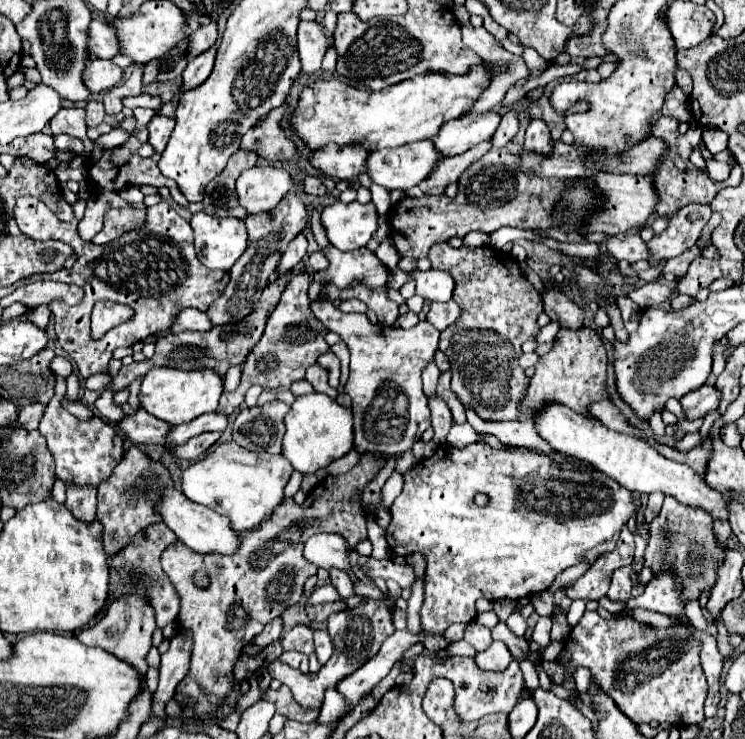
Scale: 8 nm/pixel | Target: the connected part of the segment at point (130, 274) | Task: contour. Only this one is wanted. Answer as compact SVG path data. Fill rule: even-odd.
M36 196L18 198L14 206L14 218L22 234L26 234L32 240L66 242L74 248L78 260L70 270L62 268L54 274L36 274L20 280L8 290L14 290L18 286L36 280L58 280L66 284L76 284L84 290L84 298L80 304L66 308L66 314L54 314L54 316L56 316L56 336L60 348L68 354L68 358L76 362L78 372L84 378L88 378L92 374L108 372L108 362L112 360L110 356L118 346L132 346L134 342L140 342L148 336L168 334L178 312L186 308L196 308L200 312L206 312L208 306L214 302L214 298L218 298L218 294L222 294L222 290L226 288L228 272L210 270L198 262L194 252L192 228L188 220L184 220L172 206L168 206L168 202L158 202L156 206L148 208L150 224L146 224L144 230L134 230L130 234L124 234L122 238L118 238L108 246L96 246L92 242L84 242L78 236L76 224L82 220L82 208L86 208L86 200L78 196L78 200L72 204L74 218L70 222L60 222L40 198ZM98 300L124 302L132 306L136 314L130 322L114 327L102 340L94 342L88 334L88 318L94 302Z

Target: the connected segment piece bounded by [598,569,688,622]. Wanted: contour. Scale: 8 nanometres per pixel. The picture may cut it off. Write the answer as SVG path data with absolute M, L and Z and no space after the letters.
M668 569L662 570L656 577L647 584L644 593L636 598L630 598L624 603L612 601L604 596L598 601L599 605L610 613L618 613L625 608L640 607L688 622L686 616L682 614L684 601L681 598L682 589L679 579L672 576Z

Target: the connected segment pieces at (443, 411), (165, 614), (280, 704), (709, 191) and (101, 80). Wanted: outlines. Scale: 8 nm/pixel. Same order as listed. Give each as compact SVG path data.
M434 396L428 398L428 408L432 410L432 428L434 428L434 442L436 444L444 444L446 442L446 434L452 426L452 414L446 406L446 402L442 402L442 398Z
M158 522L158 524L150 524L146 530L138 532L126 548L118 550L116 554L110 554L106 558L108 568L110 568L110 580L108 580L108 600L106 600L104 608L108 608L118 598L140 592L142 596L146 596L146 600L154 608L158 628L164 628L168 622L176 620L178 610L180 610L180 598L178 598L178 592L174 590L170 578L164 574L164 570L160 566L160 554L176 542L178 540L174 538L174 532L168 526L162 526L162 522Z
M282 685L279 689L273 690L268 688L262 694L264 700L270 700L276 704L276 712L282 714L288 720L298 720L298 722L314 722L320 714L320 710L304 710L290 694L290 689Z
M662 116L656 124L654 124L654 134L658 134L660 138L666 138L666 152L660 156L656 170L652 172L654 178L654 190L658 194L658 204L654 206L654 212L658 216L670 216L672 212L676 212L678 208L690 204L690 202L698 202L698 204L710 204L712 198L718 194L718 190L724 188L724 182L712 182L706 174L706 170L696 170L688 156L690 156L690 134L694 134L694 126L690 126L690 130L682 136L678 134L678 120L676 118L666 118Z
M90 58L82 72L82 82L94 94L100 90L110 90L122 80L122 68L118 68L112 60Z

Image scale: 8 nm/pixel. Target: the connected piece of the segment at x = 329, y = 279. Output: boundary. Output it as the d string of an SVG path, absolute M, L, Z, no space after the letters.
M334 246L324 250L324 256L330 262L326 272L318 272L308 288L308 296L314 301L322 285L336 284L340 288L350 288L350 284L360 278L366 286L384 286L388 278L388 268L370 252L368 248L358 248L352 252L334 250Z

